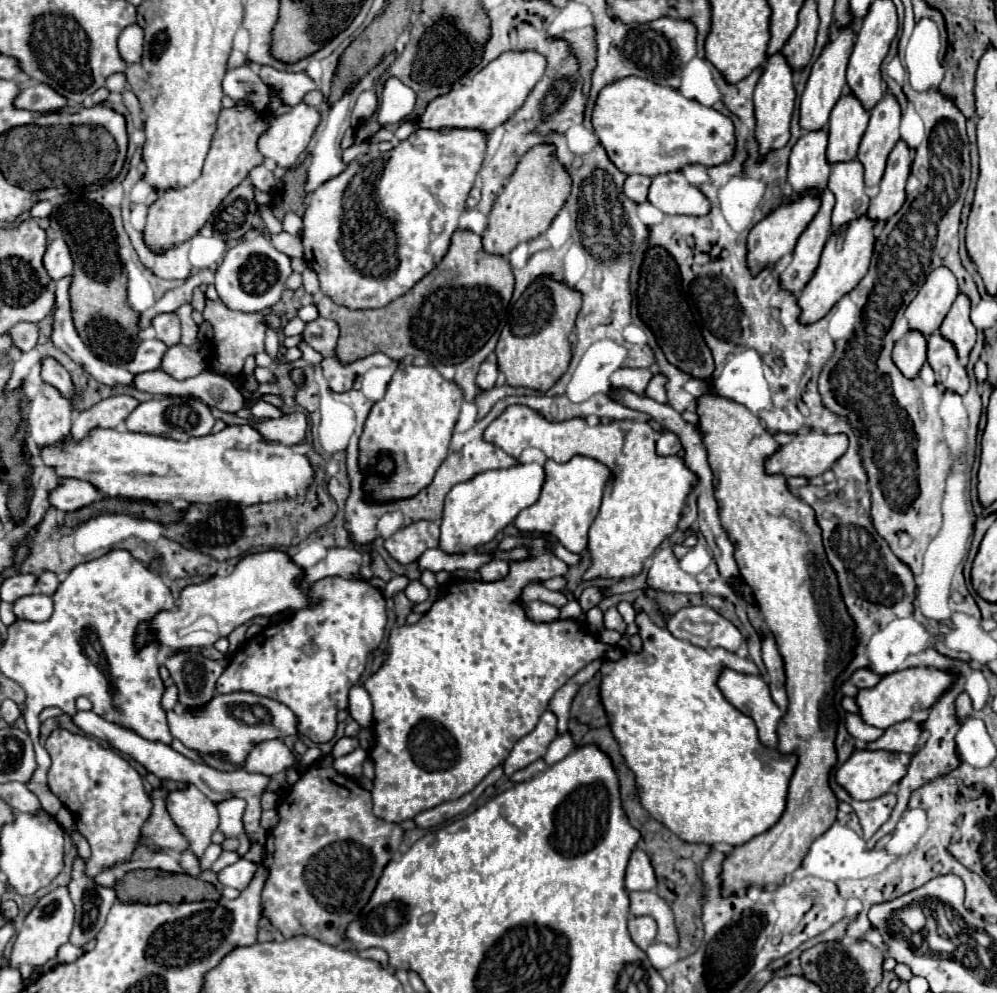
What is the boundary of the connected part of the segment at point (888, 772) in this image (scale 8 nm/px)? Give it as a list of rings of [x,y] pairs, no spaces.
[[[857,749],[849,761],[839,767],[835,779],[853,799],[871,801],[885,795],[891,785],[905,777],[905,773],[907,763],[903,763],[899,753]]]

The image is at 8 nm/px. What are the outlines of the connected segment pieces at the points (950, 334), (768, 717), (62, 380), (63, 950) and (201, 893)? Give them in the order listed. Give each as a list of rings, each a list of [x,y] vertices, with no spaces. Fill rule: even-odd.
[[[959,293],[941,323],[941,335],[955,345],[961,359],[967,357],[969,351],[973,349],[975,333],[977,333],[969,319],[969,309],[971,309],[971,301],[967,299],[967,295]]]
[[[725,669],[719,677],[719,689],[731,705],[753,717],[759,729],[759,739],[767,747],[775,747],[779,743],[777,727],[785,713],[775,707],[775,701],[771,699],[769,687],[763,677]]]
[[[45,357],[43,359],[43,371],[41,371],[41,377],[45,383],[51,383],[55,389],[59,389],[59,393],[67,399],[67,401],[75,401],[75,395],[79,395],[75,391],[75,385],[73,385],[73,379],[71,375],[65,371],[63,365],[59,365],[55,359],[51,357]]]
[[[65,943],[63,947],[59,947],[55,961],[57,961],[57,963],[71,963],[71,961],[75,961],[75,959],[81,957],[81,955],[83,955],[83,949],[81,949],[81,947],[75,947],[75,945],[71,945],[71,943]]]
[[[137,869],[129,871],[123,875],[123,879],[117,883],[117,897],[125,903],[159,903],[159,901],[169,901],[169,903],[179,903],[179,901],[203,901],[203,899],[219,899],[221,893],[211,885],[205,883],[197,877],[191,877],[189,873],[165,873],[165,871],[155,871],[155,869]]]

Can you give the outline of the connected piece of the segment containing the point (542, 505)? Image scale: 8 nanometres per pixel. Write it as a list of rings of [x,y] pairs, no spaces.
[[[575,455],[567,463],[557,463],[553,459],[545,461],[545,483],[541,497],[531,507],[523,509],[517,519],[523,519],[527,523],[527,533],[539,533],[549,535],[557,539],[565,549],[573,553],[581,553],[587,549],[587,533],[593,523],[593,519],[599,513],[601,497],[607,487],[607,481],[611,477],[611,471],[603,467],[603,463]]]

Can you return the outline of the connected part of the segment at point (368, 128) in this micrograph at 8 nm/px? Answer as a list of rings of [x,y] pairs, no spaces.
[[[369,119],[367,123],[363,123],[363,125],[357,129],[357,133],[355,133],[355,143],[361,143],[361,141],[369,139],[369,137],[375,135],[379,129],[381,129],[379,121],[377,121],[377,119]]]

